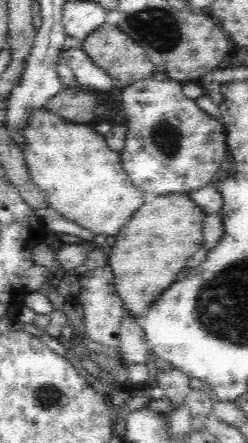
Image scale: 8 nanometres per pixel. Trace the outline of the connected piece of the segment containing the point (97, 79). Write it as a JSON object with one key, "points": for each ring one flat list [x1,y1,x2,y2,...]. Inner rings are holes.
{"points":[[82,47,61,51,62,59,73,70,75,84,96,94,108,92,115,84,104,70,96,66]]}

